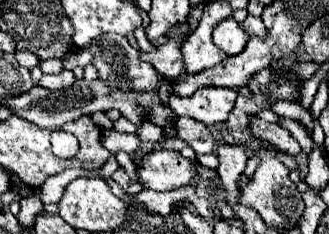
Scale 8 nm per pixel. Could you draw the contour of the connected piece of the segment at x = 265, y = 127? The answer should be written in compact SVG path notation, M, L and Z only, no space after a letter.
M255 118L255 120L251 120L251 122L253 122L251 132L253 132L257 138L275 144L275 146L277 146L283 154L287 154L287 156L297 156L297 154L301 154L301 146L299 146L297 140L289 134L289 130L285 130L283 126L279 126L279 124L269 124L269 122L261 120L261 118Z

